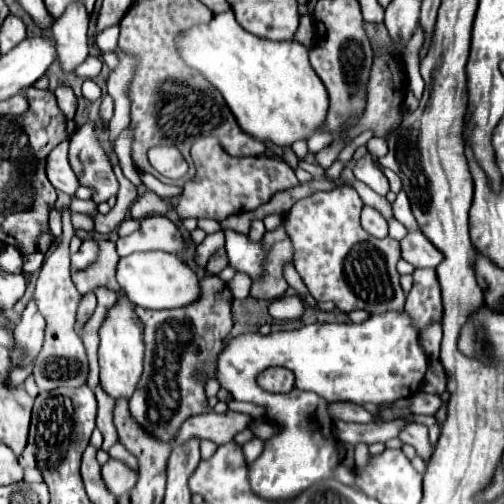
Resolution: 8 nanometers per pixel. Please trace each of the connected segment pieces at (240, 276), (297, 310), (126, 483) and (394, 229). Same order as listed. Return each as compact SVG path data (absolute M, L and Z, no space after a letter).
M237 272L235 278L229 282L229 288L233 292L235 298L245 298L249 296L249 288L251 288L251 276L245 272Z
M293 294L293 296L273 300L269 306L269 314L273 318L281 318L281 320L301 318L303 312L305 312L305 298L301 294Z
M109 458L107 464L103 466L103 478L111 492L115 492L115 496L121 496L123 492L129 492L135 486L137 470L129 468L123 460Z
M391 218L391 220L389 220L389 236L395 238L395 240L403 240L403 238L407 236L407 228L405 228L399 220Z

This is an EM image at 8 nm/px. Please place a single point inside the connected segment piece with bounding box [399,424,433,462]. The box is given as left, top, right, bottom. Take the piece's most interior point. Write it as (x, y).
(416, 434)

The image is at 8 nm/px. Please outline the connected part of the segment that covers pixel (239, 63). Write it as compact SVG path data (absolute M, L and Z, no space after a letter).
M227 10L213 16L209 24L195 26L179 36L179 52L191 68L199 70L223 94L239 128L259 142L271 142L285 148L297 140L307 140L325 122L329 96L309 64L309 50L299 42L271 42L257 38L251 32L243 30L237 24L235 14Z

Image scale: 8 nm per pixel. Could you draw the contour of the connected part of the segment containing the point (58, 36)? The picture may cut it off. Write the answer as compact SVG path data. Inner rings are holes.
M71 4L51 28L51 34L55 36L57 62L61 64L61 70L65 74L73 72L89 56L87 24L89 14L83 4Z

